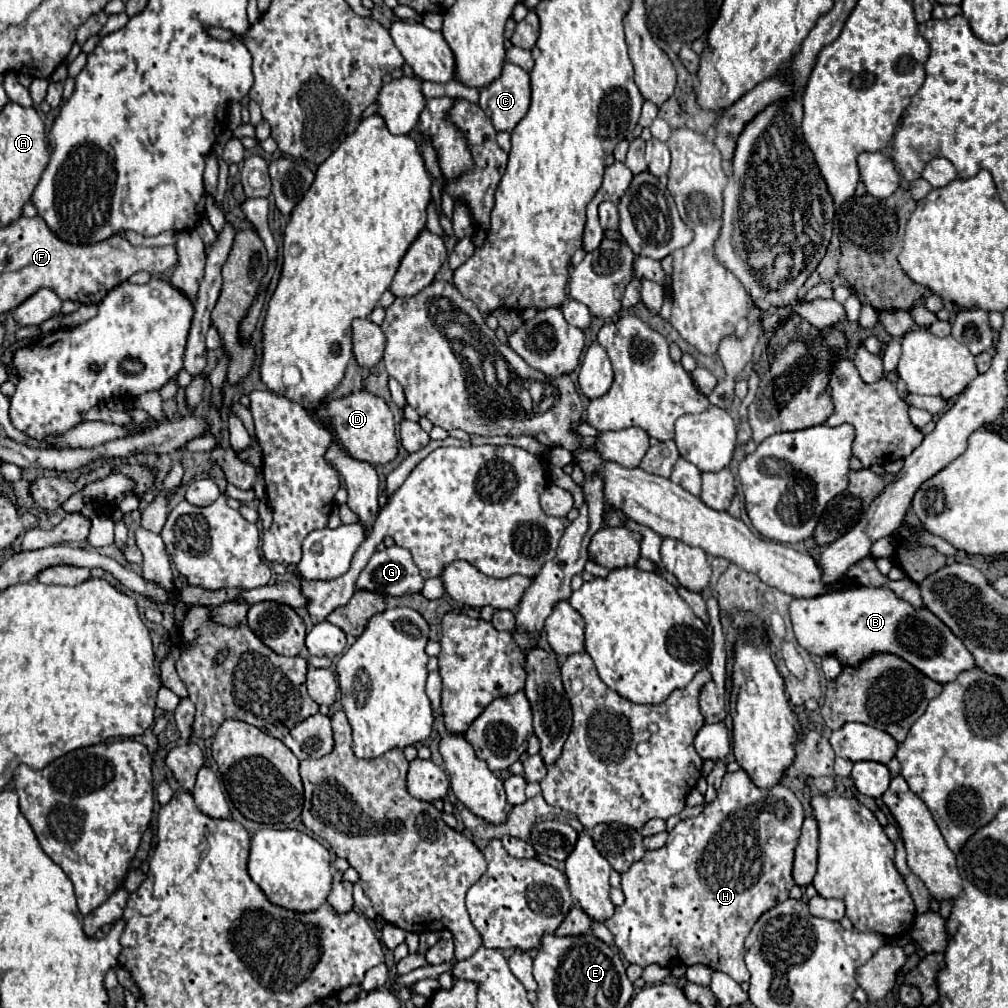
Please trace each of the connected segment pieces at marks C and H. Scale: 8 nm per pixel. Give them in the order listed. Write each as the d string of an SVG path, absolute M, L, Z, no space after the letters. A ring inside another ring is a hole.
M504 63L502 75L480 89L480 107L496 131L512 131L530 107L530 75Z
M742 769L734 771L734 773L726 773L722 779L722 787L716 795L716 799L712 803L708 803L704 807L704 811L698 817L690 817L680 821L672 831L670 837L666 841L666 845L662 849L656 851L646 851L646 855L636 861L624 875L622 875L622 893L624 893L624 903L618 905L614 909L614 915L608 917L608 921L604 921L604 925L610 929L610 933L614 935L614 947L626 957L628 963L636 963L640 967L648 967L648 965L660 965L660 967L674 967L678 965L678 961L682 965L706 965L714 971L722 971L726 975L730 975L736 983L744 983L750 979L750 973L746 969L744 963L744 939L748 937L750 929L754 927L754 923L758 921L758 917L762 913L766 913L768 909L776 907L778 903L788 899L788 891L794 887L794 879L792 879L792 861L794 861L794 847L798 843L800 837L800 827L804 821L804 809L800 805L800 801L796 799L796 795L784 787L784 785L774 785L770 789L762 789L758 785L754 785L754 781L748 777L748 773L744 773Z

